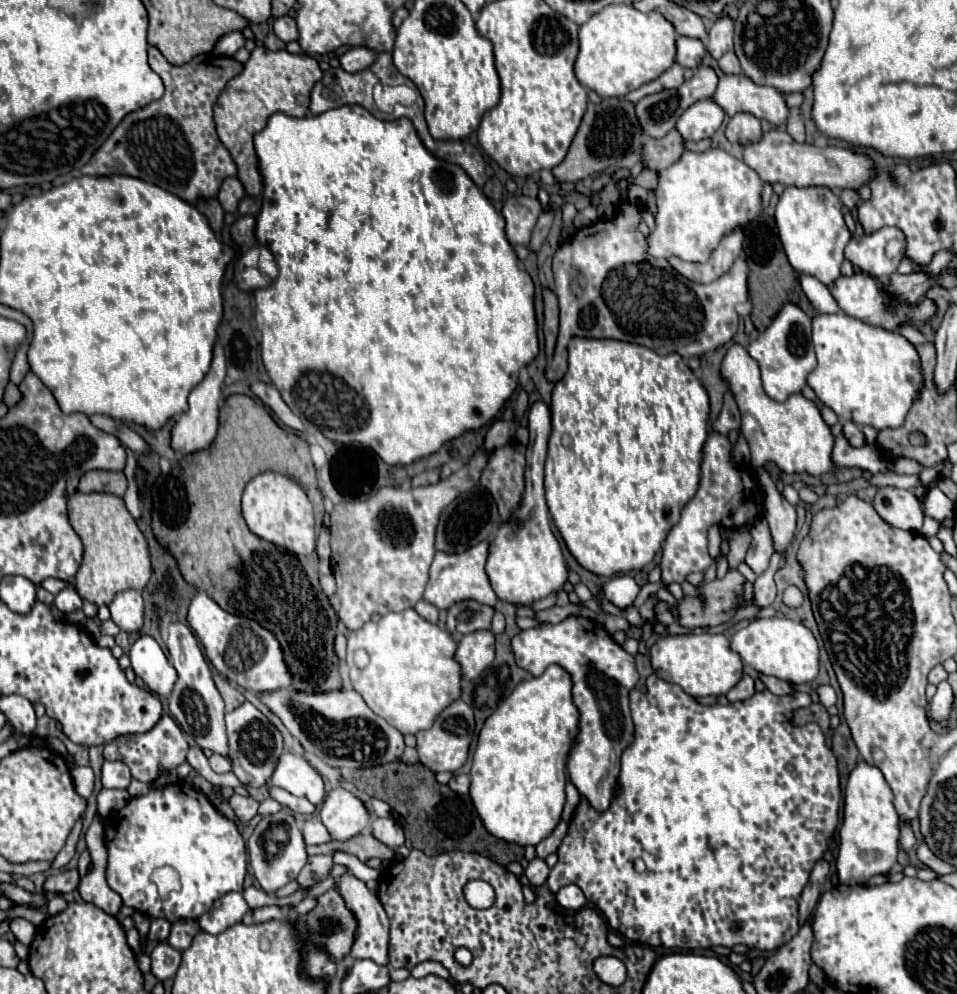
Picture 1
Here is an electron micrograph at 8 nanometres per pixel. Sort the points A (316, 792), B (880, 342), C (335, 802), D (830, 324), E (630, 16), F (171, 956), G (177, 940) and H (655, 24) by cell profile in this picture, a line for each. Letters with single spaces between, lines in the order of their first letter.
A
B D
C
E H
F
G

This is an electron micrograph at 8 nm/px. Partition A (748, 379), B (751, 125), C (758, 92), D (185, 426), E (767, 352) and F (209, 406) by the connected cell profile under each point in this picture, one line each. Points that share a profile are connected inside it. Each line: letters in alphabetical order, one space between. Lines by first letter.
A
B
C
D F
E

